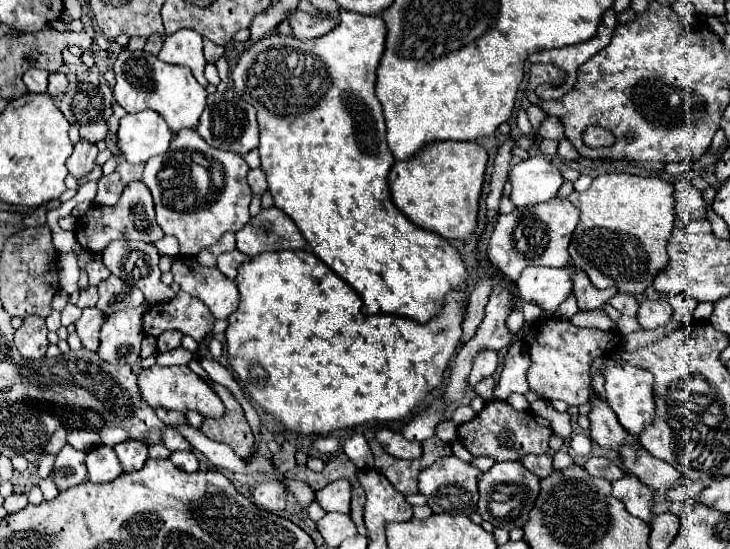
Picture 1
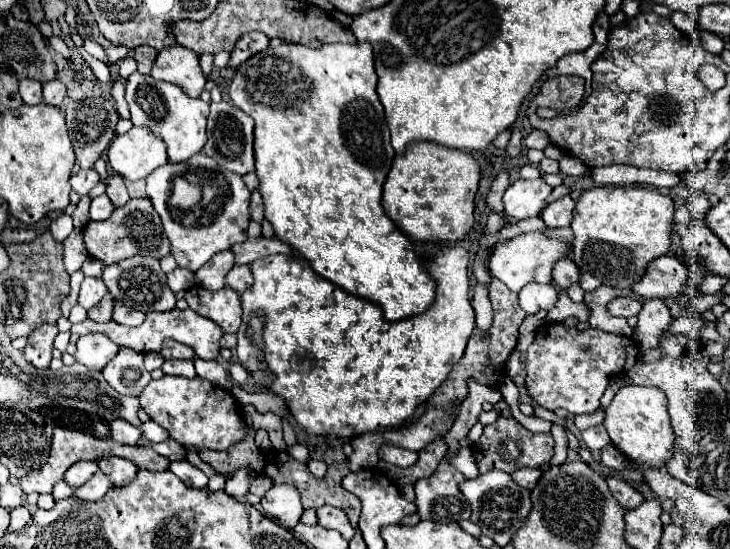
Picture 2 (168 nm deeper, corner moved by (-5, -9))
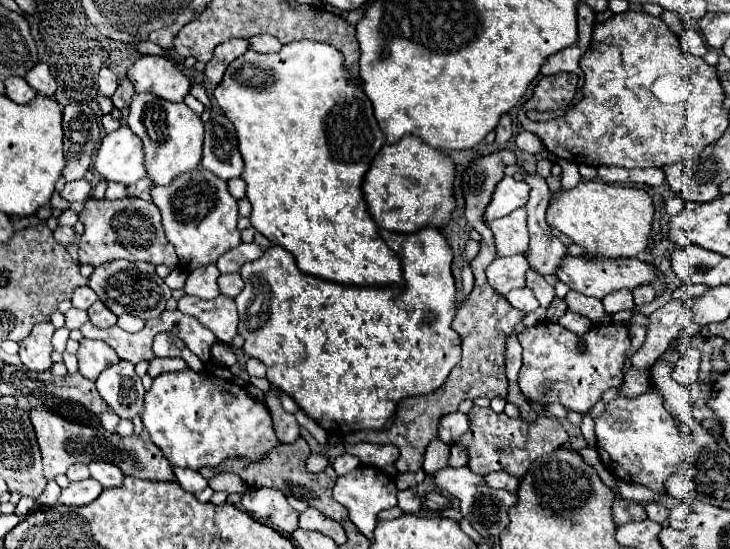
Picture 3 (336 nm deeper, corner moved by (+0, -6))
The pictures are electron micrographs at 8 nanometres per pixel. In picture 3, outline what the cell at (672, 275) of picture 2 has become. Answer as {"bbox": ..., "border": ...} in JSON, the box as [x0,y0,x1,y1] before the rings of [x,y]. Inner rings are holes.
{"bbox":[557,255,657,299],"border":[[[567,255],[561,263],[561,267],[557,269],[557,277],[563,283],[567,283],[573,291],[603,299],[605,295],[621,291],[621,289],[633,291],[635,287],[649,285],[655,281],[657,273],[655,273],[653,265],[649,265],[641,259],[589,259],[589,257],[585,259],[585,257],[569,257]]]}

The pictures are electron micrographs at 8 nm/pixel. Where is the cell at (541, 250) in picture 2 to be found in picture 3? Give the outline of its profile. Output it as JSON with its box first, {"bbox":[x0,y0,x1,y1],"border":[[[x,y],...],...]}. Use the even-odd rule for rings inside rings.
{"bbox":[487,253,531,295],"border":[[[521,253],[497,257],[487,267],[487,281],[497,293],[507,295],[515,287],[525,287],[525,273],[529,269],[531,269],[529,261]]]}

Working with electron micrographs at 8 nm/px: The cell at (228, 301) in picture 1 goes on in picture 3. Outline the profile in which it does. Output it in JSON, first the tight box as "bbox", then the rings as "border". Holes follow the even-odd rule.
{"bbox":[179,295,237,345],"border":[[[185,295],[179,301],[179,311],[193,315],[201,325],[211,329],[219,341],[231,345],[231,339],[237,335],[237,309],[235,301],[227,295],[219,295],[217,299],[193,299],[193,295]]]}

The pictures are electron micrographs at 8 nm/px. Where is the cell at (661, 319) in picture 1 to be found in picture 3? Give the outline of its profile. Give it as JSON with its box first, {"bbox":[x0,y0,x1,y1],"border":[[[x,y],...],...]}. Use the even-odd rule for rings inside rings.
{"bbox":[633,285,655,307],"border":[[[643,285],[643,287],[637,287],[633,291],[633,297],[635,297],[635,305],[643,307],[643,305],[647,305],[647,303],[651,303],[655,299],[655,291],[653,291],[651,285]]]}

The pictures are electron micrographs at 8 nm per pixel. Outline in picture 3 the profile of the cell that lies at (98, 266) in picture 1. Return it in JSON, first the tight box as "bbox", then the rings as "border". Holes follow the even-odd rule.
{"bbox":[73,285,97,309],"border":[[[85,285],[85,287],[79,287],[75,293],[73,293],[73,307],[79,307],[79,309],[89,309],[95,301],[97,301],[97,293]]]}

